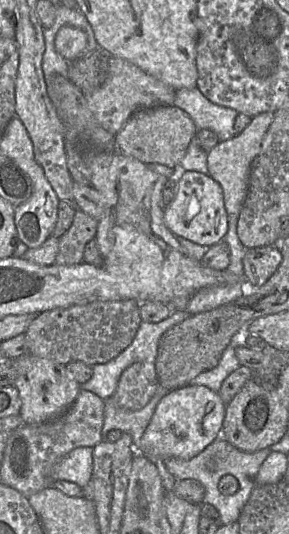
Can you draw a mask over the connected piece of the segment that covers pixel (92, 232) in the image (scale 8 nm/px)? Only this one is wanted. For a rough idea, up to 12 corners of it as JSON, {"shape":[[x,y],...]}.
{"shape":[[76,209],[59,238],[56,264],[83,263],[98,220]]}

